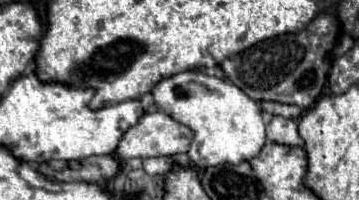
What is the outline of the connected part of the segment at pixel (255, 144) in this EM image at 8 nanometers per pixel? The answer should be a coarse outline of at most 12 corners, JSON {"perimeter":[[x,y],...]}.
{"perimeter":[[201,71],[153,97],[193,129],[199,169],[249,161],[265,145],[259,103]]}

